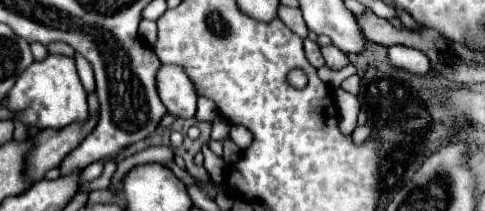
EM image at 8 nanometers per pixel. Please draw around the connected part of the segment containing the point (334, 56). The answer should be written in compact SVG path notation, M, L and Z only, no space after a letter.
M327 45L327 47L321 47L321 53L323 53L323 59L325 59L325 65L329 67L329 69L343 69L345 65L349 65L349 59L347 59L347 55L341 51L341 49L337 49L335 45Z

